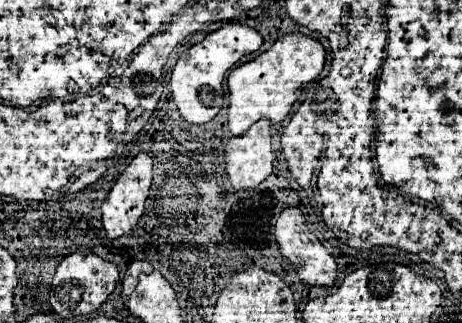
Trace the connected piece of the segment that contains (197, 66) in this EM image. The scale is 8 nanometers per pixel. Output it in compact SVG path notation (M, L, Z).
M228 23L222 29L206 35L204 41L192 45L186 51L188 55L186 55L184 63L174 67L172 79L170 79L172 97L174 97L174 103L178 105L182 119L188 123L194 123L194 125L212 121L224 101L222 81L224 81L226 71L232 65L236 65L244 55L258 51L262 43L264 43L264 39L256 29L252 29L248 25L240 25L240 23Z

